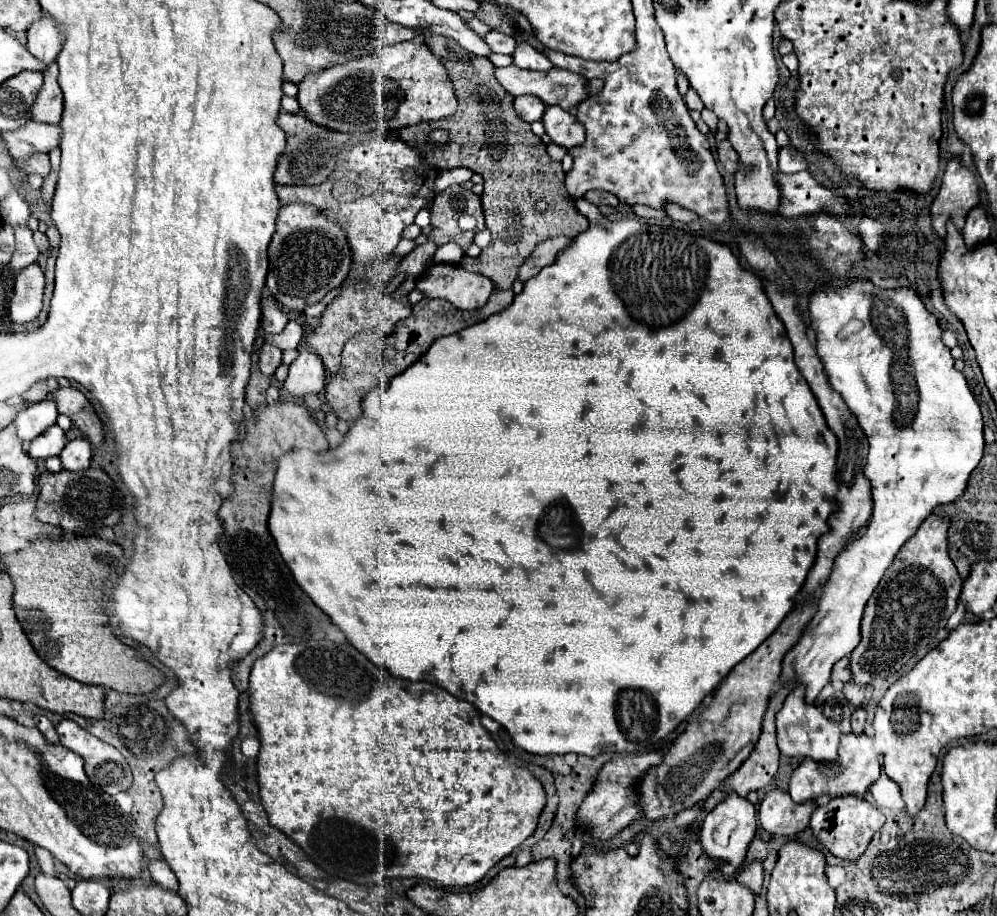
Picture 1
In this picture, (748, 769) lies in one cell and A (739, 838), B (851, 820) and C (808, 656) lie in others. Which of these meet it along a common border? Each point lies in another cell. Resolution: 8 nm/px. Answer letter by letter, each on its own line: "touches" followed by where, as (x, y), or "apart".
A: touches (737, 794)
B: apart
C: touches (788, 683)

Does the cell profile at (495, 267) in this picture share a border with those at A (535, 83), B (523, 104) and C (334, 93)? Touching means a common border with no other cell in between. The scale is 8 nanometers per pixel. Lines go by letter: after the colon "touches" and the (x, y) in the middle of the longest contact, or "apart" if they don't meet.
A: touches (501, 84)
B: touches (517, 112)
C: touches (450, 82)

